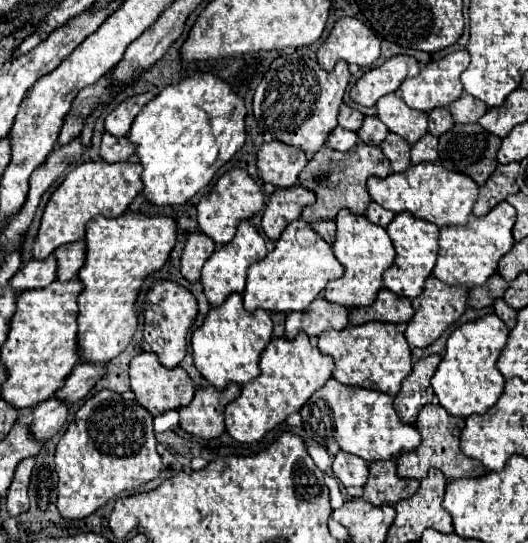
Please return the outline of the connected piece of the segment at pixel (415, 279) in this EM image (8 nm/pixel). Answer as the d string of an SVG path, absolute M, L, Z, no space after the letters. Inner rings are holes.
M401 212L401 214L395 214L393 222L387 226L387 232L393 240L397 256L395 256L395 264L383 274L383 286L387 290L393 290L395 294L415 298L423 292L423 284L435 266L437 252L439 252L439 244L437 244L439 228L431 222L415 218L409 212Z

